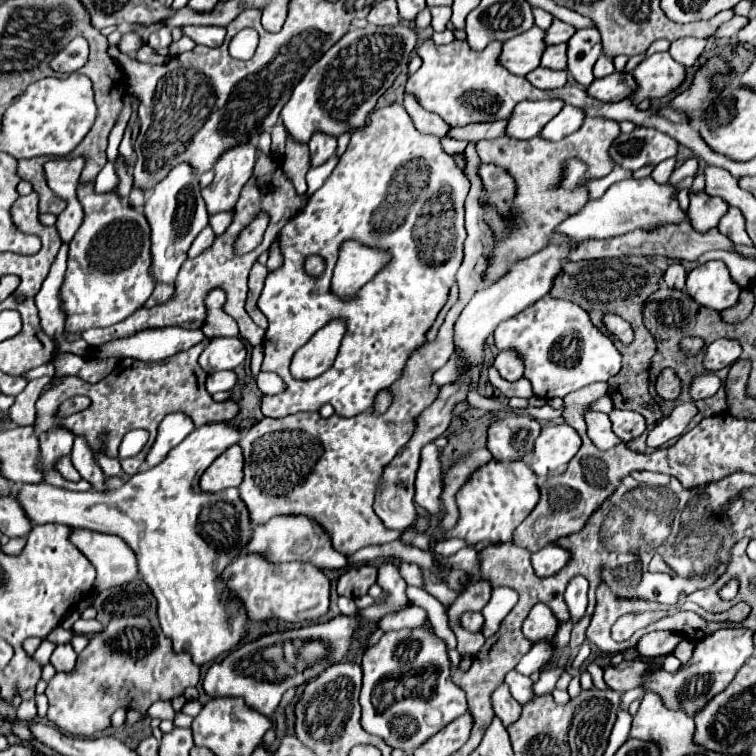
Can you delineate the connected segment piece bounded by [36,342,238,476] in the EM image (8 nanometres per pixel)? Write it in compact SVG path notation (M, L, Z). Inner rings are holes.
M202 342L200 346L194 346L192 350L174 354L162 361L140 362L140 366L136 360L126 360L126 368L124 368L124 364L118 364L112 374L108 374L104 380L95 384L77 380L75 376L65 376L61 380L60 378L54 380L54 386L48 388L44 394L40 394L40 398L36 402L38 432L48 430L48 426L68 426L76 436L84 434L84 438L88 438L88 444L92 446L94 454L100 450L100 434L106 432L106 442L104 442L106 454L110 458L116 458L118 446L120 446L124 434L134 428L146 428L150 432L150 440L144 446L144 450L134 458L120 460L122 470L126 474L130 474L130 476L136 474L140 470L140 466L146 462L146 452L152 448L152 442L156 438L156 428L164 420L166 414L186 412L190 418L194 418L196 426L204 426L210 422L230 422L236 416L236 412L238 412L236 402L232 402L232 400L216 402L216 400L212 400L212 396L206 390L207 375L198 363L200 350L204 346L206 346L206 342ZM142 364L146 364L146 368ZM126 384L128 386L132 384L132 398L128 394ZM76 395L88 396L92 401L90 408L67 417L55 417L60 402L68 396Z

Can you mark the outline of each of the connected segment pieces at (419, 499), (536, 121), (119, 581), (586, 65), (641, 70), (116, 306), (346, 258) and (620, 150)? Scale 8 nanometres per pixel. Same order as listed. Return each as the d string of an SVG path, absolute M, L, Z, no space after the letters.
M436 444L422 448L420 468L416 474L416 504L420 504L430 516L440 514L440 452Z
M538 100L538 102L520 102L508 118L506 136L528 140L538 136L540 126L550 122L560 110L564 102L560 100Z
M72 528L70 542L96 568L96 590L106 590L132 582L138 576L132 548L118 536L100 534L86 528Z
M580 28L568 40L568 72L582 86L594 80L592 66L602 54L602 42L598 28Z
M656 52L644 58L632 72L636 90L628 96L634 104L646 98L662 98L684 82L684 66L676 64L668 52Z
M92 182L78 186L78 198L86 216L70 242L68 270L60 288L66 332L114 326L142 308L154 290L154 282L148 278L148 220L134 208L124 206L116 192L96 194L92 186Z
M346 240L340 248L340 258L332 276L332 290L344 298L350 298L370 282L388 262L390 252L382 248L366 246L358 240Z
M638 126L630 134L620 132L610 146L610 158L614 164L632 172L642 166L656 166L662 160L674 158L676 152L678 142L672 136L646 126Z

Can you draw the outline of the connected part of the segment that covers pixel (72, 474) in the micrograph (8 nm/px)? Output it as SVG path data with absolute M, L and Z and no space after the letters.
M64 456L57 461L55 464L55 469L62 475L66 480L70 482L78 482L80 480L80 474L74 470L72 462L70 462L70 456Z

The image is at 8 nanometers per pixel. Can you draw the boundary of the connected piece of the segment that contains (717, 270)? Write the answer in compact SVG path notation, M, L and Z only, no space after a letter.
M710 260L688 274L686 290L696 298L696 302L714 310L724 310L736 304L742 288L732 282L724 262Z

